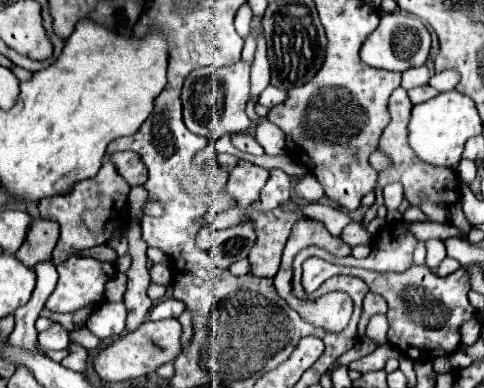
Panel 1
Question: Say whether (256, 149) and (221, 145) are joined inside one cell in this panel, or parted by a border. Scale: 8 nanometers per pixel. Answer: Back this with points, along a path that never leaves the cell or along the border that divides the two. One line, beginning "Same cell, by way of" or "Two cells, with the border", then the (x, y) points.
Two cells, with the border (232, 134), (232, 144), (239, 151), (248, 154)

